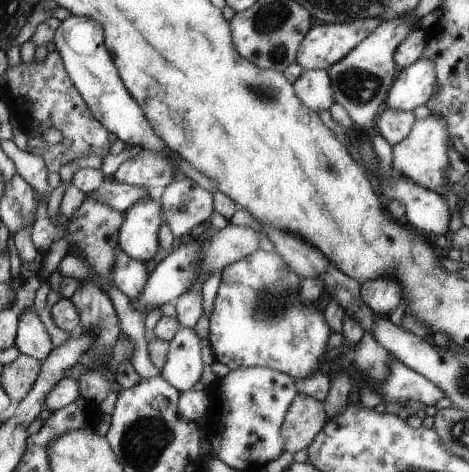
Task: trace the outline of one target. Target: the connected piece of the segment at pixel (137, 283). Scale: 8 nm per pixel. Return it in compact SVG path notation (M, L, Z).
M117 244L115 267L113 268L113 285L130 300L136 300L148 281L148 264L132 259Z

